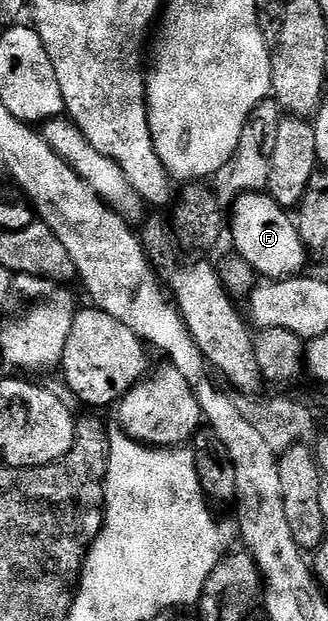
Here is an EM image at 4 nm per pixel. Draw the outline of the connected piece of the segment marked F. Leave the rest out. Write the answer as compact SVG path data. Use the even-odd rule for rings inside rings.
M245 192L228 212L228 236L234 239L233 251L254 268L255 273L271 281L297 276L308 259L297 223L291 213L270 197L269 192ZM231 211L231 212L230 212ZM230 212L230 216L229 216Z

